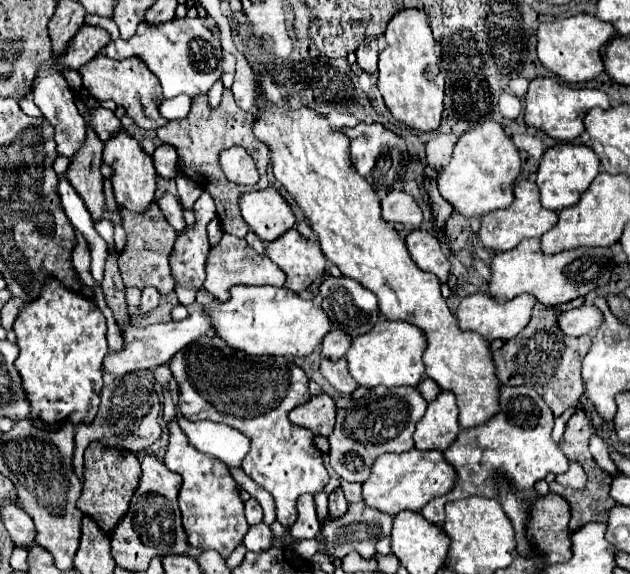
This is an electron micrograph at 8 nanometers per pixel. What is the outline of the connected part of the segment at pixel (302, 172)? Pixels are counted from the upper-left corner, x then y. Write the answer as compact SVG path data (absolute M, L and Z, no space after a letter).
M258 86L258 118L254 134L272 152L276 180L292 194L304 210L306 220L318 234L324 256L340 268L346 278L360 282L376 294L380 312L388 320L404 320L424 330L428 348L422 356L426 376L442 390L456 394L460 426L486 424L500 410L500 380L492 364L488 342L476 332L464 332L440 294L440 280L416 266L402 236L380 216L380 198L372 186L356 174L348 160L350 140L310 106L292 108L290 98L272 102Z

